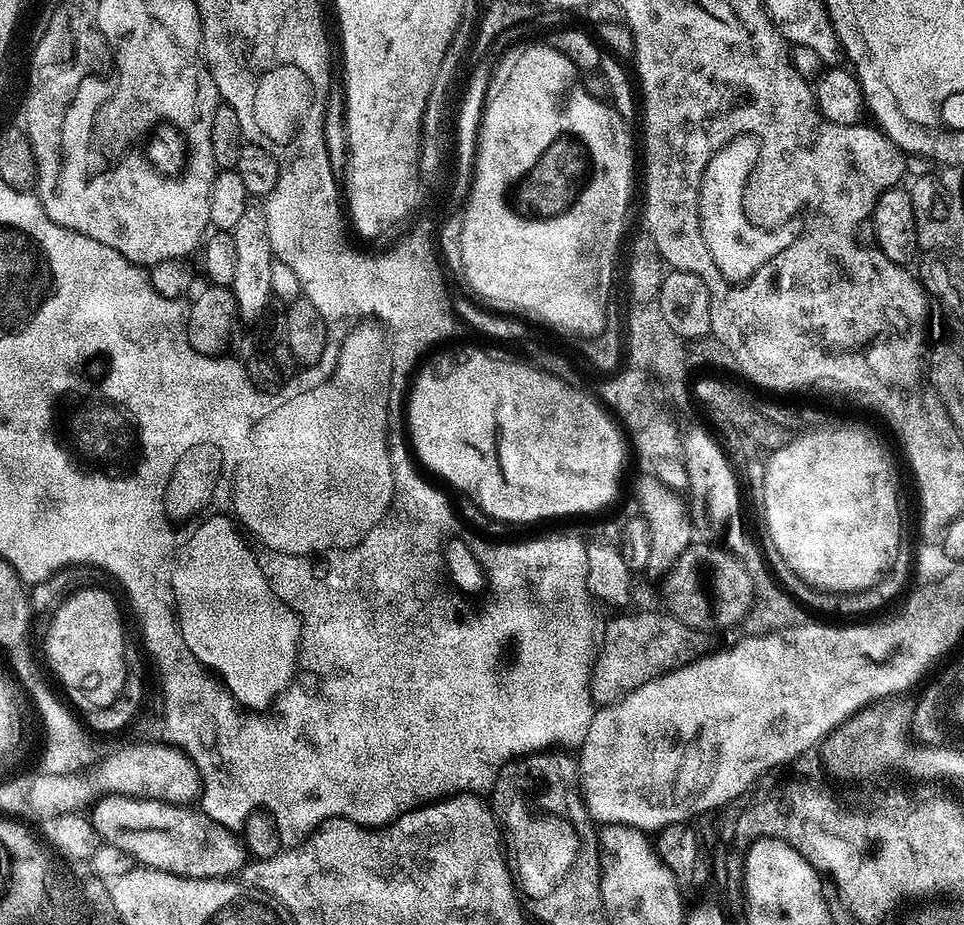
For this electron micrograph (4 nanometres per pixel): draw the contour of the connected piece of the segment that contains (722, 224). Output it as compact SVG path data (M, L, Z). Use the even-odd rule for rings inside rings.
M733 140L730 141L725 148L718 150L710 158L700 183L700 229L708 246L708 252L712 256L715 271L719 275L721 272L730 282L748 280L763 264L770 262L770 258L782 254L782 250L786 250L786 246L790 246L790 242L794 242L798 231L797 225L792 222L784 223L777 228L759 228L746 218L743 207L738 203L740 174L745 160L746 152L742 145Z

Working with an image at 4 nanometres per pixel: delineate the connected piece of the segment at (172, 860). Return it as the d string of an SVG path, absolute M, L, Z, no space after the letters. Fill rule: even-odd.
M104 794L91 805L90 819L96 835L106 844L126 850L137 865L156 868L159 872L169 872L175 876L189 876L195 880L215 880L228 878L243 866L246 849L239 839L236 840L229 829L211 820L203 810L196 806L167 804L165 800L150 800L143 796L123 794Z

